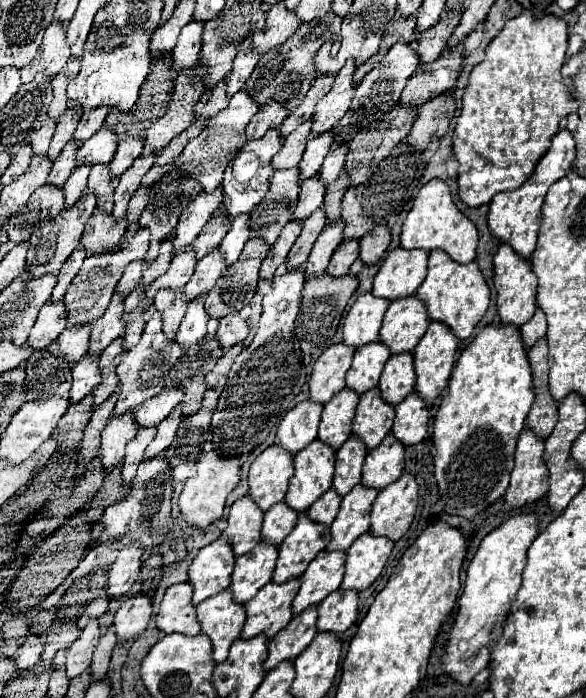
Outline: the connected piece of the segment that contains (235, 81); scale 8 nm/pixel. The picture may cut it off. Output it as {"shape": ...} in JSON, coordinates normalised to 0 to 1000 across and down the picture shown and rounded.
{"shape":[[[427,69],[427,72],[416,72],[416,74],[410,74],[410,77],[403,80],[403,89],[399,89],[396,106],[389,109],[389,129],[386,129],[389,138],[399,138],[406,129],[416,126],[423,109],[430,106],[433,95],[440,92],[444,80],[447,80],[447,74],[430,72],[430,69]]]}

